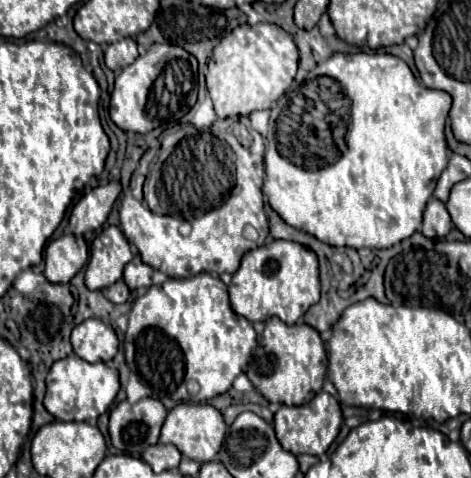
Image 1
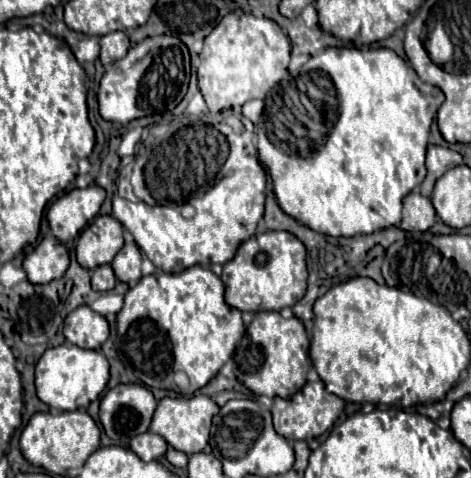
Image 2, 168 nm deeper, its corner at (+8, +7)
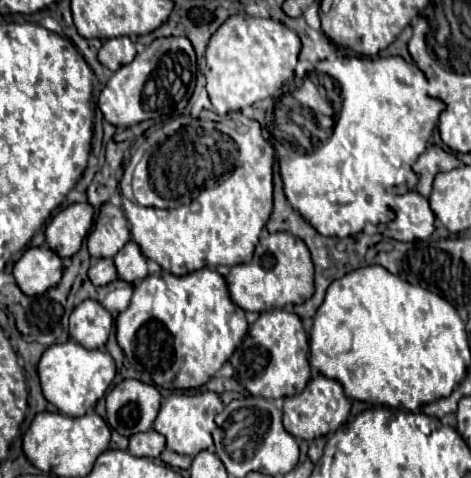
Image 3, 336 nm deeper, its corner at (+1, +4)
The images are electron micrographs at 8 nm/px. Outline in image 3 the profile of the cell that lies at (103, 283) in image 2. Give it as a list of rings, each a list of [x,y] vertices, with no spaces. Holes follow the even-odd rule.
[[[97,259],[91,267],[89,267],[89,279],[93,285],[107,285],[113,279],[117,279],[117,271],[113,265],[113,259]]]

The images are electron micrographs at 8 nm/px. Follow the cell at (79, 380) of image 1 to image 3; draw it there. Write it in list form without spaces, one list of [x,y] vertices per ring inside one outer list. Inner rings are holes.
[[[69,339],[61,345],[51,345],[41,361],[39,361],[39,381],[43,387],[43,395],[49,403],[53,403],[61,413],[69,417],[85,415],[87,409],[95,407],[95,403],[105,395],[115,377],[115,361],[109,353],[99,349],[85,349],[77,341]]]

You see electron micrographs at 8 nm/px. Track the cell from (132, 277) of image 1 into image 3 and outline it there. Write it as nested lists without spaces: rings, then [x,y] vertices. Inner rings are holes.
[[[129,241],[115,257],[115,267],[117,267],[117,277],[127,281],[127,283],[139,283],[141,279],[147,277],[147,259],[141,255],[137,243]]]

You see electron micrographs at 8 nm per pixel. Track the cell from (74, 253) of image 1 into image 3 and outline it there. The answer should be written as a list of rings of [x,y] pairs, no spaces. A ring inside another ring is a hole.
[[[29,247],[21,259],[13,265],[13,277],[17,287],[25,295],[41,295],[61,281],[63,263],[47,247]]]

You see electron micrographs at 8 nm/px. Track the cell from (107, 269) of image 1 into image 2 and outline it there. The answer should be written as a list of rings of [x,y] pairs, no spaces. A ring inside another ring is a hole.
[[[96,216],[84,228],[76,246],[78,264],[86,270],[110,264],[118,250],[124,246],[122,224],[114,216]]]

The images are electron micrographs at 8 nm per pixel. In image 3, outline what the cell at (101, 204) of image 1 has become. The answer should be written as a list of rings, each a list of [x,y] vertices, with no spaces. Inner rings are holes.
[[[73,203],[55,213],[45,227],[45,243],[61,259],[73,257],[93,225],[93,207],[89,203]]]

